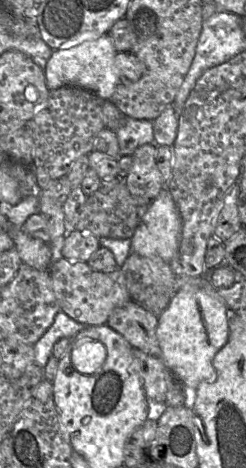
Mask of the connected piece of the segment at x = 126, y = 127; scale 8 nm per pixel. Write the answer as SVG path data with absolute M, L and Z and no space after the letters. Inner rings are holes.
M123 118L121 126L115 131L120 154L132 156L135 150L145 144L154 143L153 122Z

